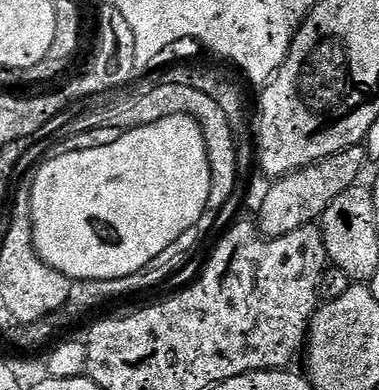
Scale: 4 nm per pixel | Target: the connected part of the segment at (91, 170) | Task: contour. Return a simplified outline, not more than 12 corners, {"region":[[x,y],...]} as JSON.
{"region":[[188,115],[44,163],[36,251],[73,281],[138,273],[205,218]]}

